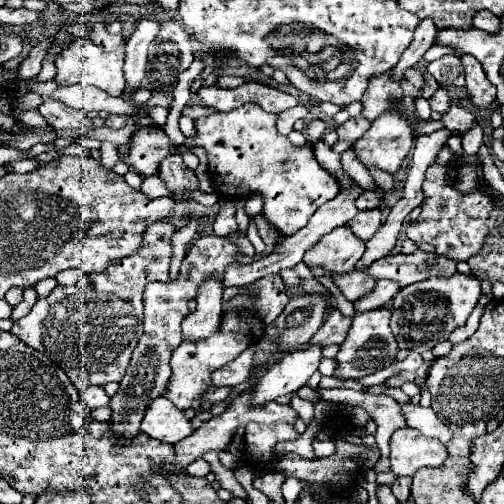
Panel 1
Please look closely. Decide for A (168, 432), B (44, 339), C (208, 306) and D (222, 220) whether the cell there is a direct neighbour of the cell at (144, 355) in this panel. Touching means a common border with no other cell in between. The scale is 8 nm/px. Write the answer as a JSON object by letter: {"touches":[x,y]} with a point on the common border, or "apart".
{"A":{"touches":[145,410]},"B":{"touches":[142,324]},"C":{"touches":[205,280]},"D":{"touches":[219,235]}}

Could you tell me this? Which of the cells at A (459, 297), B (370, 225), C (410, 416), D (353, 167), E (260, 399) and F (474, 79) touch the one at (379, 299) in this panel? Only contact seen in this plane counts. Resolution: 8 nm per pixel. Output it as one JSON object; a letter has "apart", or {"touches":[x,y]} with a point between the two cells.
{"A":{"touches":[394,295]},"B":"apart","C":"apart","D":"apart","E":"apart","F":"apart"}

